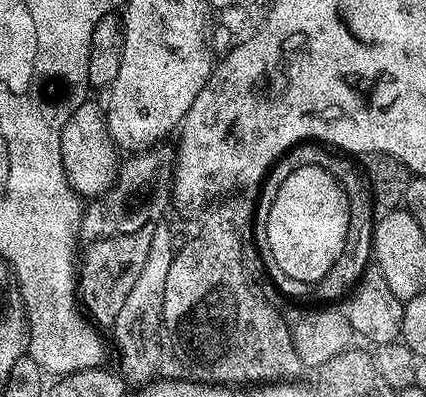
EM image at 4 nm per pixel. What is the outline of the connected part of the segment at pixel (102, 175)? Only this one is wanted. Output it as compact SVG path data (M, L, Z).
M88 101L73 109L73 117L69 117L61 133L61 157L69 185L84 200L99 198L115 184L121 166L121 151L109 133L107 116L100 104L98 107L94 101Z

